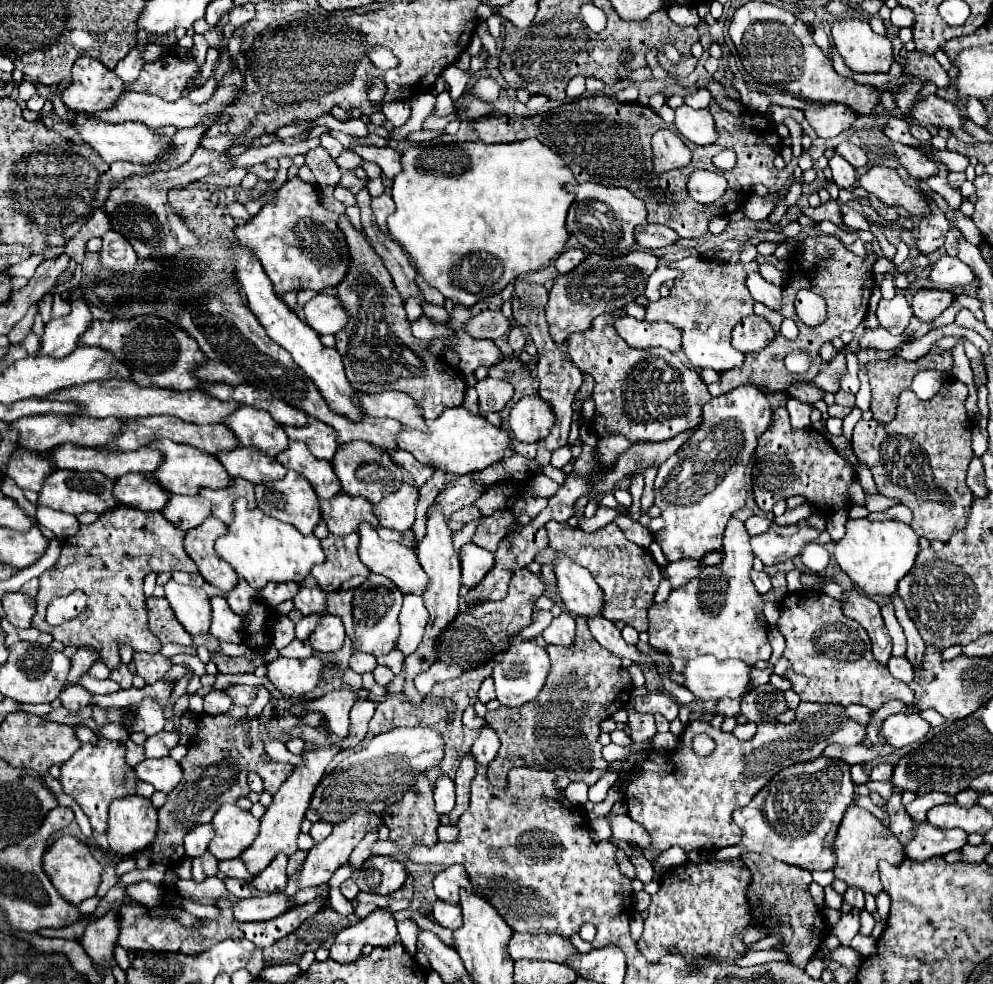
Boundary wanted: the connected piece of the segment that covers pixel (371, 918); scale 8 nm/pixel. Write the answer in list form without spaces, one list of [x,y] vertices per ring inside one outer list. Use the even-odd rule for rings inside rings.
[[[377,908],[367,918],[359,920],[353,926],[341,930],[331,946],[329,958],[337,962],[355,962],[361,956],[365,944],[377,944],[381,948],[389,948],[397,940],[397,926],[391,910]]]

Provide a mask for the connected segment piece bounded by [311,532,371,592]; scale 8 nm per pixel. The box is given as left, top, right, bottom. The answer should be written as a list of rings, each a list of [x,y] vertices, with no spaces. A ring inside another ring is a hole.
[[[357,532],[347,536],[329,534],[327,538],[321,540],[321,546],[325,550],[325,562],[315,566],[311,570],[311,576],[317,578],[317,584],[325,592],[339,590],[339,586],[353,576],[371,574],[371,570],[357,556],[357,546],[359,546]]]

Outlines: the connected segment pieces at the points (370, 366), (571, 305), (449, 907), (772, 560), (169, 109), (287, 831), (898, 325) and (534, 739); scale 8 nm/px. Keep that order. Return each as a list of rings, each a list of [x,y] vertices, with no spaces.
[[[347,214],[339,216],[339,228],[345,234],[347,246],[349,246],[349,270],[347,270],[345,278],[335,286],[335,296],[341,302],[341,306],[347,310],[349,322],[341,332],[335,334],[335,338],[337,338],[337,352],[343,356],[347,380],[351,382],[351,386],[357,392],[369,392],[369,394],[381,392],[381,390],[405,392],[415,400],[415,404],[419,408],[423,408],[425,418],[437,418],[445,408],[461,406],[463,396],[465,396],[463,374],[457,368],[451,368],[441,358],[429,358],[429,354],[425,354],[425,342],[417,340],[411,334],[411,326],[407,322],[401,296],[397,294],[397,288],[393,286],[393,280],[391,280],[387,268],[383,266],[379,254],[369,244],[367,236],[363,232],[359,232],[357,228],[353,228]]]
[[[639,250],[629,252],[625,256],[617,256],[617,258],[589,254],[581,262],[581,266],[573,268],[567,274],[557,274],[555,284],[549,292],[549,302],[545,306],[551,338],[557,344],[563,344],[569,334],[587,330],[595,316],[613,312],[633,302],[637,296],[645,292],[647,280],[651,272],[657,268],[657,262],[659,262],[657,256],[649,252],[639,252]]]
[[[437,900],[433,904],[433,918],[451,930],[457,930],[461,926],[461,906],[459,904],[451,904],[445,900]]]
[[[803,520],[793,526],[773,524],[769,534],[759,534],[751,538],[751,548],[755,558],[759,558],[765,566],[773,566],[801,554],[803,548],[817,536],[819,530],[807,526]]]
[[[227,86],[227,88],[217,88],[209,102],[197,106],[197,104],[193,104],[189,98],[179,98],[179,100],[175,100],[175,102],[165,102],[165,100],[161,100],[161,98],[157,98],[157,96],[149,96],[149,94],[139,94],[139,92],[133,92],[133,90],[125,90],[125,92],[119,96],[119,100],[117,100],[117,104],[115,104],[113,108],[103,110],[103,112],[95,112],[95,114],[91,114],[91,116],[103,118],[105,122],[127,122],[127,120],[145,122],[147,126],[153,126],[153,128],[165,128],[165,126],[191,128],[191,126],[197,126],[197,122],[203,122],[205,118],[213,118],[213,116],[215,116],[215,120],[221,120],[221,114],[223,114],[225,106],[227,106],[229,102],[237,100],[241,92],[243,92],[243,90],[239,90],[239,92],[235,94],[231,86]]]
[[[313,746],[313,750],[305,750],[301,754],[301,764],[297,764],[293,768],[293,774],[281,784],[281,788],[277,790],[277,794],[273,794],[273,802],[267,806],[263,818],[261,818],[261,832],[257,836],[257,840],[253,842],[253,846],[249,846],[249,850],[245,850],[245,854],[241,854],[241,858],[245,860],[249,872],[253,876],[257,876],[263,868],[269,866],[269,862],[279,854],[295,854],[297,848],[297,834],[301,832],[301,822],[305,816],[305,810],[309,808],[309,800],[311,794],[315,790],[315,786],[319,784],[319,780],[323,778],[323,772],[327,768],[327,764],[339,754],[339,746]]]
[[[897,294],[893,300],[881,298],[879,308],[877,308],[877,320],[891,334],[899,336],[907,328],[911,316],[913,316],[911,306],[907,304],[907,300],[905,300],[903,294]]]
[[[577,616],[577,638],[573,646],[547,646],[545,650],[551,658],[551,672],[539,696],[519,708],[501,706],[485,714],[485,720],[501,738],[501,748],[487,766],[487,778],[493,786],[505,786],[507,772],[515,766],[543,764],[547,770],[567,774],[569,780],[583,780],[589,768],[609,768],[597,740],[601,734],[599,722],[629,702],[633,690],[629,670],[623,668],[617,654],[605,650],[589,634],[583,616]]]

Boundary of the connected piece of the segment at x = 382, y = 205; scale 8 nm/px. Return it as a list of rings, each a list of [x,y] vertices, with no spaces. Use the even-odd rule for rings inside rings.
[[[383,192],[381,196],[377,198],[371,198],[371,208],[375,212],[375,218],[377,218],[377,224],[383,232],[387,232],[387,216],[395,210],[395,202],[391,200],[391,196],[387,192]]]

